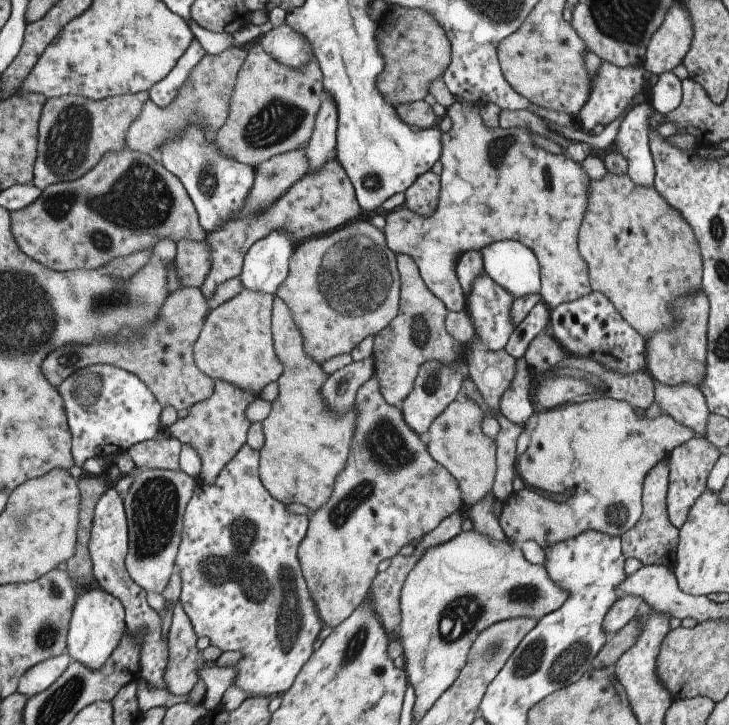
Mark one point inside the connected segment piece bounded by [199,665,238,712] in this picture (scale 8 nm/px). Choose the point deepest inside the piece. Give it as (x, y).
(217, 679)

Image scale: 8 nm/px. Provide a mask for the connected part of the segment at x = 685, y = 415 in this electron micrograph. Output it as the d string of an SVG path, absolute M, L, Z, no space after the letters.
M654 379L655 402L662 408L662 413L692 430L698 437L705 437L710 410L706 398L697 386L678 384L666 386Z

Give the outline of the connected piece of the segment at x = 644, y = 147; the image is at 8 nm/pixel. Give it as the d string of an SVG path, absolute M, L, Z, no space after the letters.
M649 101L638 104L626 113L614 146L628 162L628 177L640 186L654 185L655 165L649 148L648 128L654 109Z

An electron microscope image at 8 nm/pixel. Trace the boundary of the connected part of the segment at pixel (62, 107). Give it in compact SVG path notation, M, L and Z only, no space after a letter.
M148 91L116 95L92 100L78 95L62 95L47 99L39 120L37 159L33 168L33 184L39 189L56 183L78 180L107 152L118 152L127 146L126 133L149 100Z

